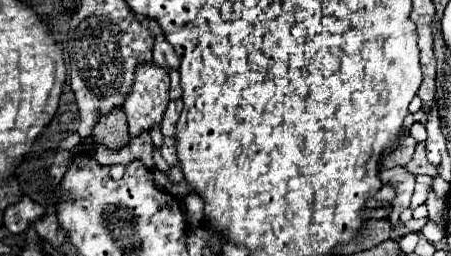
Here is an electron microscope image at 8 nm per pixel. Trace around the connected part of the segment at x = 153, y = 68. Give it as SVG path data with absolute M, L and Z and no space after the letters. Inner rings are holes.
M142 64L136 68L134 86L124 104L132 138L160 126L170 100L168 86L170 76L164 68L156 64Z

